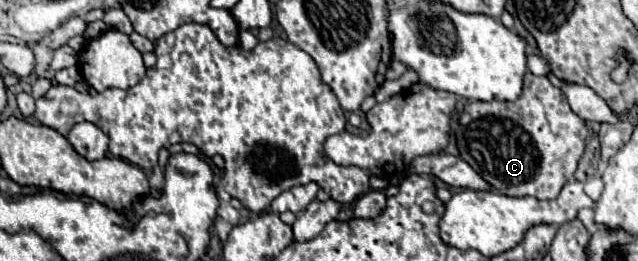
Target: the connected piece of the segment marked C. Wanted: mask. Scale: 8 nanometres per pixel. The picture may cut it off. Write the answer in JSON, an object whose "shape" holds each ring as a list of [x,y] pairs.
{"shape":[[[532,73],[524,75],[524,87],[516,101],[470,101],[458,123],[456,143],[460,157],[492,187],[492,191],[510,197],[532,195],[536,199],[554,199],[564,183],[574,177],[588,137],[586,121],[570,109],[562,89],[554,87],[548,77],[536,77]]]}

